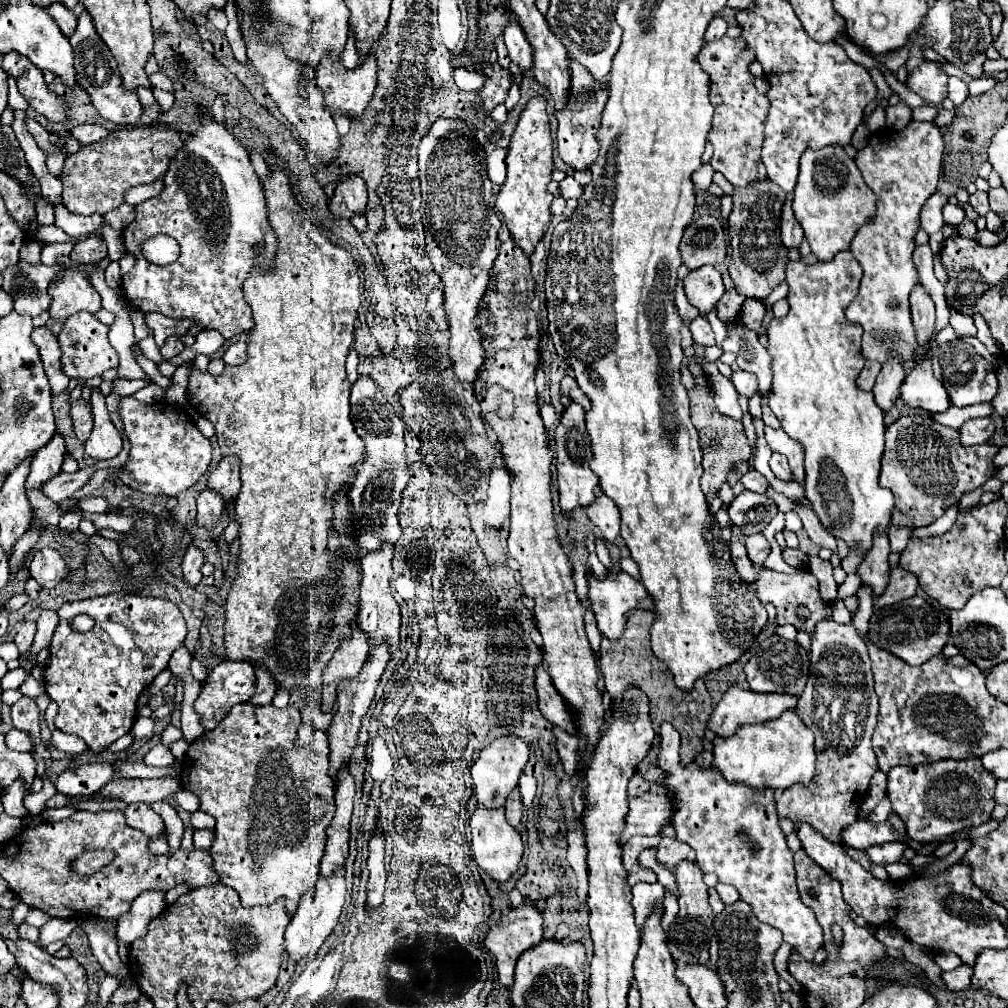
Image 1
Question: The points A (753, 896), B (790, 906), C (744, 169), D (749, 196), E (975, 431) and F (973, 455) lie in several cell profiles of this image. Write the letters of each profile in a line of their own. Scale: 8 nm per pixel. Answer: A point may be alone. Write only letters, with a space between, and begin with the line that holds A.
A B
C
D
E
F

